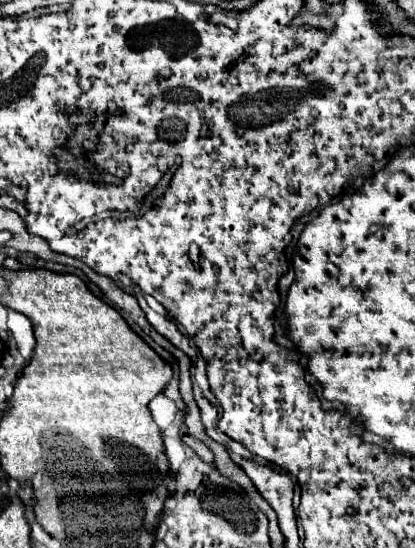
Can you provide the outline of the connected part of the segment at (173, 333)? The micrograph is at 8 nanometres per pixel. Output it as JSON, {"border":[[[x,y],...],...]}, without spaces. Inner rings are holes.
{"border":[[[133,292],[140,307],[144,311],[147,320],[153,326],[153,328],[168,341],[170,341],[176,348],[182,350],[188,356],[195,356],[197,354],[194,348],[191,348],[186,336],[182,335],[179,331],[175,321],[168,317],[161,316],[154,312],[147,304],[143,294],[141,292]]]}

